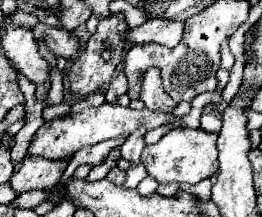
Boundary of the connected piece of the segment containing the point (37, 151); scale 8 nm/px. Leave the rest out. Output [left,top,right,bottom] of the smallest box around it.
[27,103,179,159]

